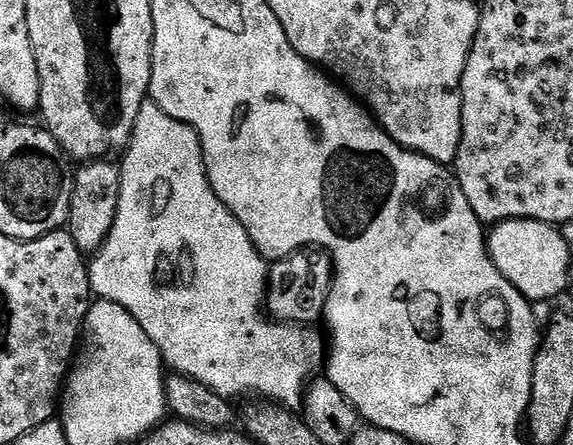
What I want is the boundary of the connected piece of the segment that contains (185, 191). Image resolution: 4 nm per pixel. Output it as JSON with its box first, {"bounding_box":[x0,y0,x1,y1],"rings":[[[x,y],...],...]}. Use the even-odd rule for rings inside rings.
{"bounding_box":[94,102,326,402],"rings":[[[152,102],[145,104],[141,110],[140,120],[136,124],[136,132],[132,136],[130,145],[130,164],[134,168],[144,168],[144,177],[140,180],[140,188],[144,191],[144,197],[137,202],[133,208],[125,207],[117,214],[112,232],[109,233],[104,241],[103,247],[98,252],[100,261],[94,264],[94,280],[98,285],[98,292],[101,297],[107,298],[113,302],[119,302],[125,308],[139,314],[141,317],[148,316],[147,323],[152,324],[168,324],[168,328],[164,328],[158,335],[161,345],[176,344],[176,348],[180,351],[180,356],[184,360],[188,360],[188,364],[192,368],[197,368],[194,372],[195,379],[203,381],[209,386],[219,386],[229,380],[232,384],[237,384],[240,388],[249,388],[252,392],[261,392],[269,401],[272,402],[288,402],[291,396],[296,396],[305,391],[306,385],[309,383],[312,371],[316,367],[323,365],[326,360],[326,340],[315,332],[315,327],[301,326],[296,322],[273,322],[266,315],[262,305],[266,300],[266,281],[270,275],[269,265],[264,265],[264,260],[260,257],[260,252],[248,240],[236,236],[240,232],[240,228],[236,224],[228,224],[228,220],[224,216],[216,216],[220,212],[220,204],[216,201],[216,192],[212,189],[212,184],[208,181],[210,177],[209,169],[206,167],[204,158],[204,145],[200,139],[199,132],[193,125],[175,117],[171,112],[163,107],[155,108]]]}

